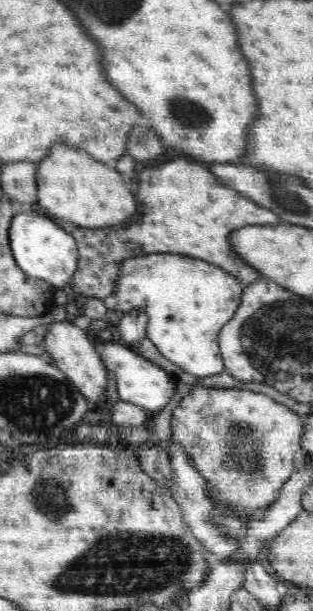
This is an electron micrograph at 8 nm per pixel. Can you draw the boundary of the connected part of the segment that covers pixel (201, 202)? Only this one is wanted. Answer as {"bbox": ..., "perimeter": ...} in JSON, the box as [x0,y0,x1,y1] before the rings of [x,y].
{"bbox":[28,158,280,300],"perimeter":[[[184,158],[146,169],[138,176],[140,178],[136,202],[142,210],[137,210],[132,219],[120,224],[84,228],[53,216],[38,202],[36,206],[28,208],[31,212],[36,210],[36,213],[52,219],[76,239],[78,264],[67,285],[72,296],[80,300],[86,297],[104,300],[114,290],[120,264],[126,258],[146,254],[176,253],[198,257],[228,271],[243,283],[253,283],[261,278],[260,271],[256,267],[250,267],[250,264],[232,249],[228,236],[244,226],[279,224],[280,217],[275,212],[252,202],[231,188],[220,185],[208,165],[202,167]]]}

